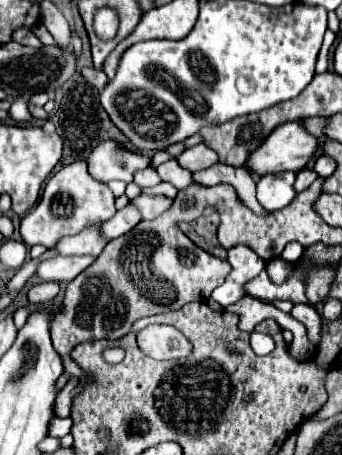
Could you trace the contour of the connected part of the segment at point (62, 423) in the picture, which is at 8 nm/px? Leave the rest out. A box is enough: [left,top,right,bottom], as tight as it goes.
[50,417,72,437]

